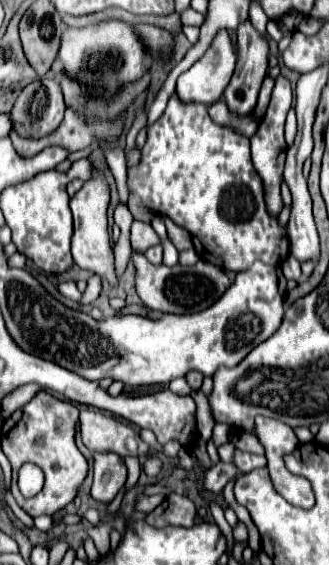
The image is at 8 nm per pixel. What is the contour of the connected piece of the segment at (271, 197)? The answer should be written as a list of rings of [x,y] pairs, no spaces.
[[[279,75],[275,79],[275,89],[271,95],[271,103],[269,109],[257,129],[257,133],[251,137],[251,157],[253,157],[253,165],[255,171],[259,173],[263,187],[265,187],[265,205],[267,205],[267,213],[273,213],[273,217],[279,215],[279,211],[283,209],[281,203],[281,193],[279,187],[283,183],[283,163],[285,163],[285,151],[287,151],[287,143],[283,137],[283,127],[285,127],[285,115],[291,109],[293,103],[293,91],[291,91],[291,83],[289,79],[285,79],[283,75]]]

